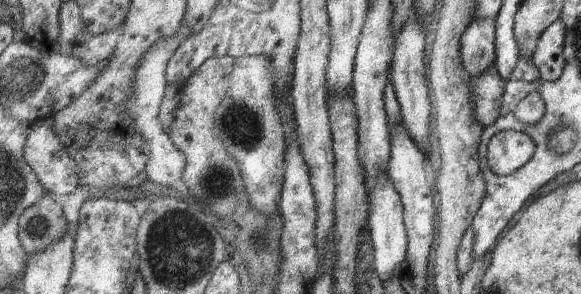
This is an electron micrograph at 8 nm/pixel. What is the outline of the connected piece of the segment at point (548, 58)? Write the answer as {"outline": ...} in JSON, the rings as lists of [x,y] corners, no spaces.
{"outline":[[[559,19],[549,24],[537,38],[530,60],[537,70],[538,77],[543,81],[555,81],[561,75],[564,62],[563,44],[563,24]]]}

